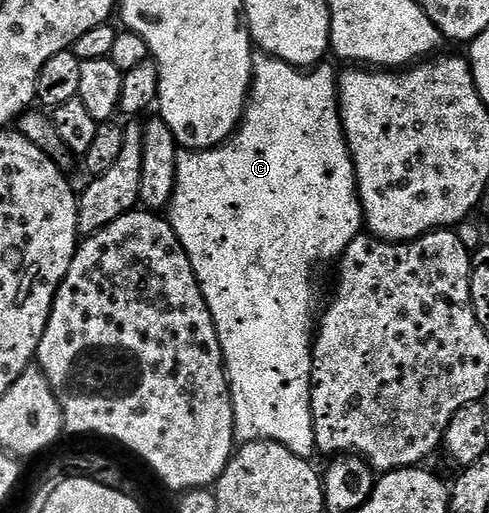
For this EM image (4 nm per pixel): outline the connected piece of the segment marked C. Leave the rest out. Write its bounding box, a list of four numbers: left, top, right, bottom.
[169,54,364,459]

